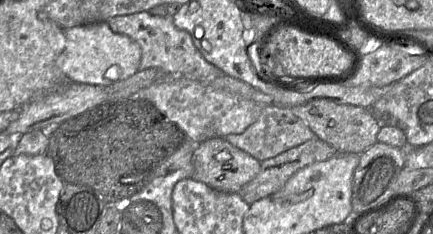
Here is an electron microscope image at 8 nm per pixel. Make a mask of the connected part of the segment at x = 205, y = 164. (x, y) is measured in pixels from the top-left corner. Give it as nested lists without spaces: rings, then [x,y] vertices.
[[[224,137],[210,138],[197,145],[192,157],[192,178],[221,192],[238,192],[260,171],[260,161],[230,144]]]

